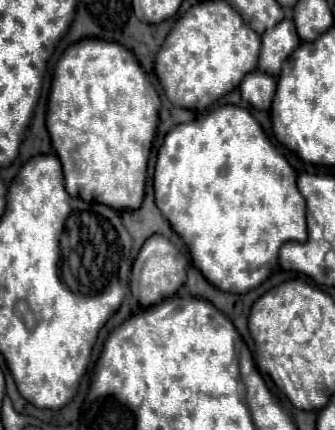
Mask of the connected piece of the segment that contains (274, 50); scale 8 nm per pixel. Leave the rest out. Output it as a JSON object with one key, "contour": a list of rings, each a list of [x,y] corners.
{"contour":[[[282,20],[278,26],[266,30],[262,34],[262,48],[258,68],[266,74],[278,76],[282,62],[292,54],[292,50],[300,44],[300,38],[294,30],[292,20]]]}

